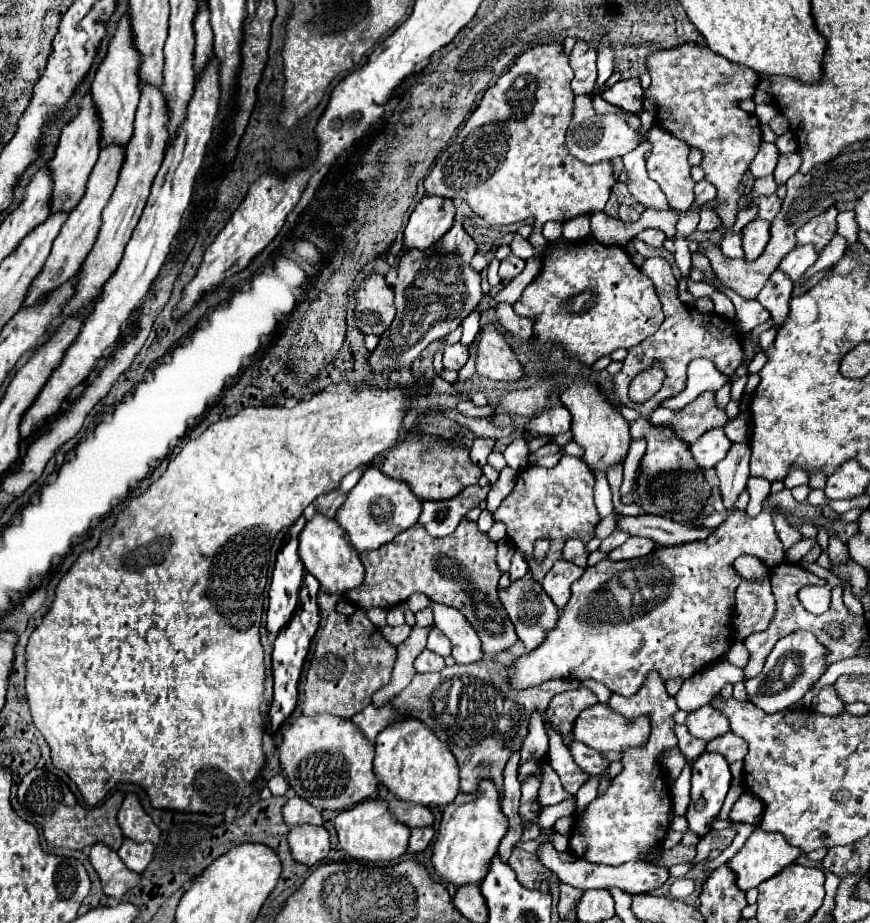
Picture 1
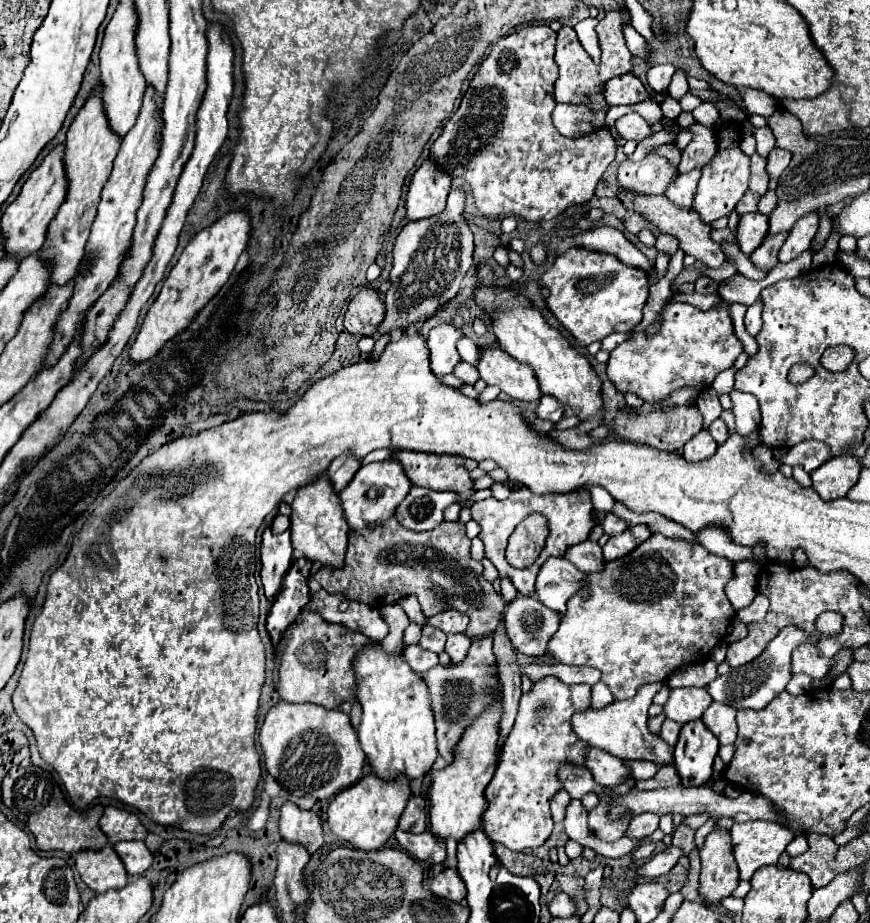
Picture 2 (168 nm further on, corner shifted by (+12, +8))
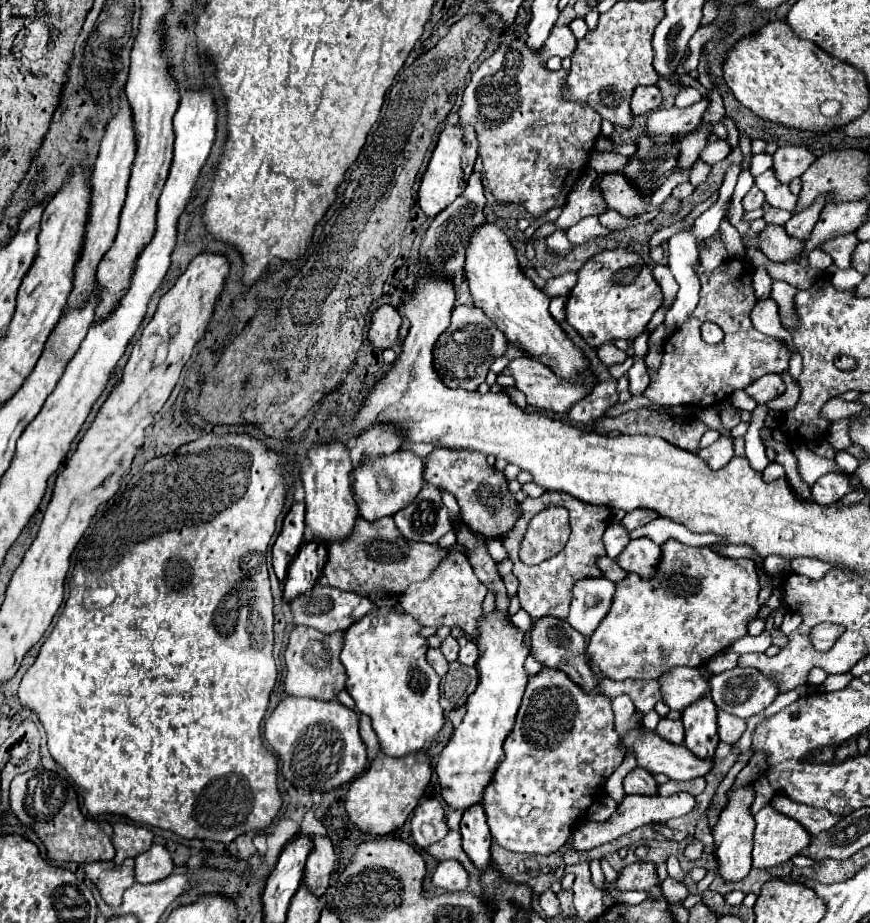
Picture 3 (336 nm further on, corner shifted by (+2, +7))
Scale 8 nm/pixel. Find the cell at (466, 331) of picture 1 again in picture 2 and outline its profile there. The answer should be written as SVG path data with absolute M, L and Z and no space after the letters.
M463 337L458 341L457 350L462 360L472 365L477 365L482 357L482 349L468 337Z

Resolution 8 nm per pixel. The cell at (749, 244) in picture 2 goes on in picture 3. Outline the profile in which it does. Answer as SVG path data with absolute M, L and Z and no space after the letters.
M766 225L764 231L758 233L760 251L772 261L792 261L800 255L804 243L790 237L780 225Z

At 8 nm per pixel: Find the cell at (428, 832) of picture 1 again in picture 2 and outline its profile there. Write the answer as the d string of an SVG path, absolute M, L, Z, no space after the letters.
M402 830L394 832L398 844L410 852L414 858L418 858L420 862L428 862L434 866L440 866L446 862L446 846L444 840L436 838L430 830L426 830L424 834L408 834Z

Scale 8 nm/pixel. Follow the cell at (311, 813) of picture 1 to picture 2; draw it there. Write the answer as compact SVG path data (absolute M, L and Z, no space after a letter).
M286 802L282 806L280 834L286 842L304 846L308 850L308 854L314 854L324 844L320 816L310 810L304 812L292 802Z

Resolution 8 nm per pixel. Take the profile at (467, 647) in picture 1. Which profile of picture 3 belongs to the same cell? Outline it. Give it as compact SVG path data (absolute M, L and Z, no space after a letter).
M460 637L458 643L460 643L458 661L464 663L464 665L474 665L476 661L472 661L472 659L478 659L478 645L476 645L476 641L470 639L470 637Z

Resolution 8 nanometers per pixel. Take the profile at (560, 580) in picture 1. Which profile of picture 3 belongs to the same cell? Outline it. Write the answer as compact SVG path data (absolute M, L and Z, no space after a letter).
M606 577L600 579L578 579L572 591L568 623L580 631L584 637L590 637L598 623L606 617L614 595L614 583Z

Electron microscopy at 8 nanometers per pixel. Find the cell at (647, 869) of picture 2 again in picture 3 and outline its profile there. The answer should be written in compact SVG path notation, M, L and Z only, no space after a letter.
M692 839L684 849L684 857L690 861L696 861L700 855L702 855L702 843L698 839Z

